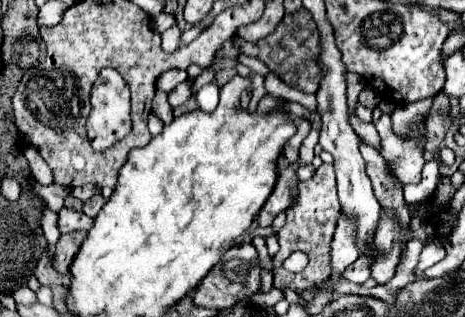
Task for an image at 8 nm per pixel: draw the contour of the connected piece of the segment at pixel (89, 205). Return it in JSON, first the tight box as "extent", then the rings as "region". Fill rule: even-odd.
{"extent":[82,194,105,218],"region":[[[96,194],[96,196],[92,196],[88,202],[84,202],[84,206],[82,206],[82,210],[90,216],[90,218],[96,218],[98,213],[102,209],[105,204],[104,198],[100,196],[100,194]],[[98,204],[98,206],[96,206]]]}

